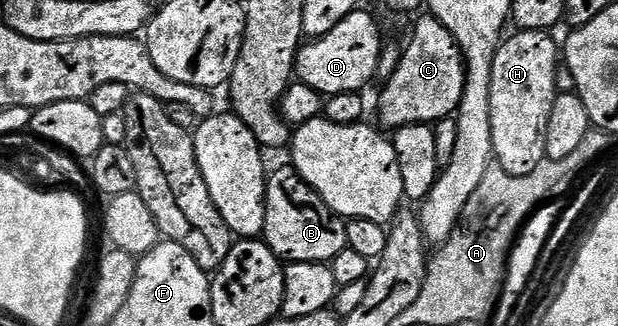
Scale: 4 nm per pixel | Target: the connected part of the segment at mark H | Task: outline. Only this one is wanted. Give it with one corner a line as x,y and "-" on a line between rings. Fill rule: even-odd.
530,29
514,32
514,37
506,36
502,40
501,45
497,48
495,55
495,63
491,67
491,139
493,140
493,156
496,164
503,170
507,171
507,175
531,175
531,171
535,171
535,167
539,167
539,163
545,160
545,140
547,139
547,119
551,119
551,107
553,101
557,98
558,92
555,87
555,71
559,64
559,45
552,41
548,32
542,31
536,33

